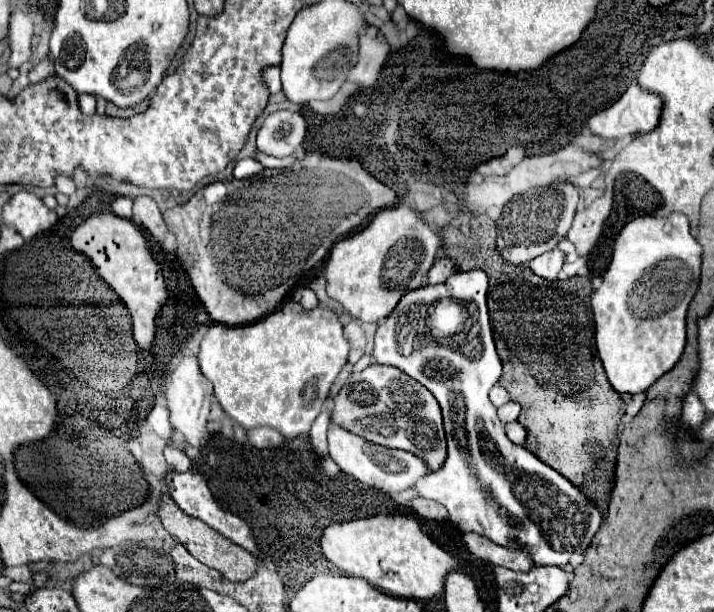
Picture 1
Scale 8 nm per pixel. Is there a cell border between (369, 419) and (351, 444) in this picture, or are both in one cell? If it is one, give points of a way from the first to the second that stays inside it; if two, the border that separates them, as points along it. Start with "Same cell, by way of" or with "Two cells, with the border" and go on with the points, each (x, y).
Two cells, with the border (331, 423), (341, 425), (344, 429), (349, 429), (352, 433), (376, 445), (410, 452), (427, 464), (430, 472)

